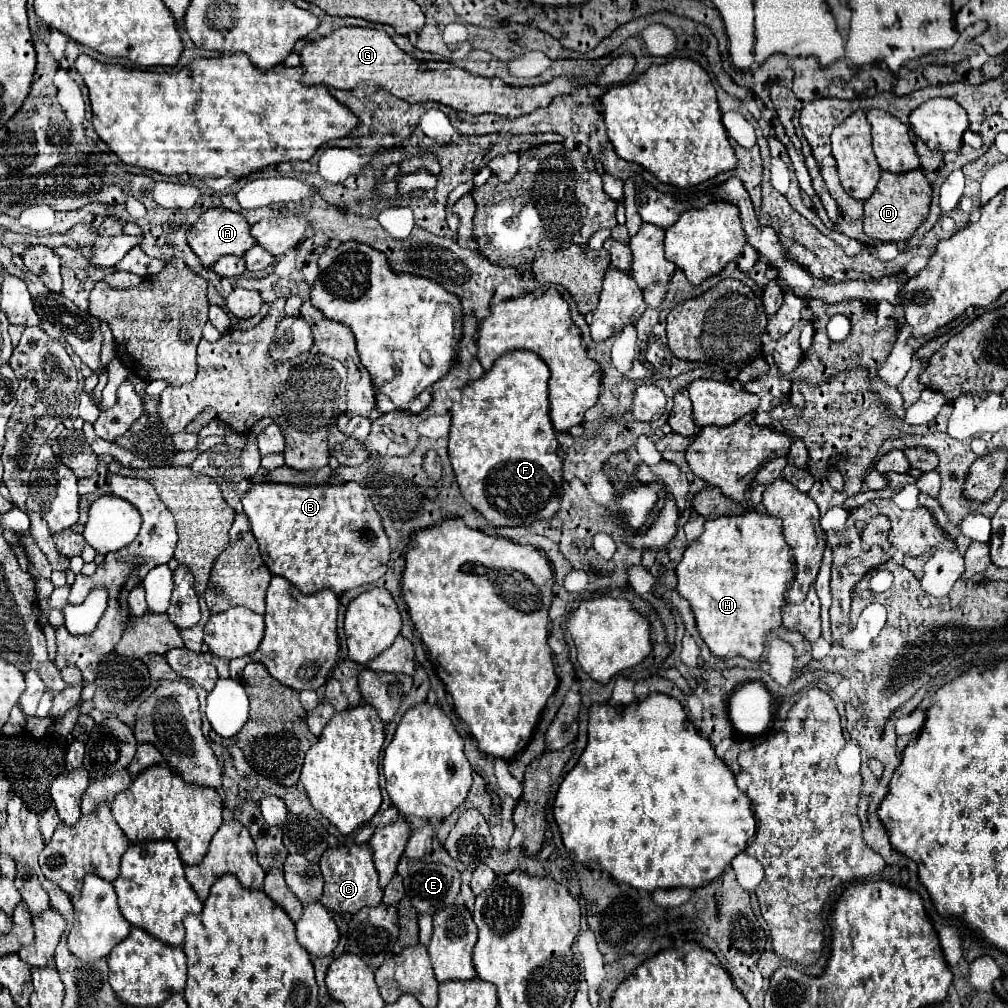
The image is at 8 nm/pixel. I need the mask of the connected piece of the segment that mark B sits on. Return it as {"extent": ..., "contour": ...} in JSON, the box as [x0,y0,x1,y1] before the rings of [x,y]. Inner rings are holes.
{"extent":[242,482,388,596],"contour":[[[260,482],[242,496],[242,506],[270,574],[286,578],[302,594],[328,588],[342,596],[346,590],[376,582],[386,574],[388,536],[366,488],[356,482],[338,486]]]}

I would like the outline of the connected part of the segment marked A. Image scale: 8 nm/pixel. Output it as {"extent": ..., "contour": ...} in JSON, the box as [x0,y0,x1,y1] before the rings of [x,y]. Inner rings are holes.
{"extent":[186,208,252,266],"contour":[[[210,208],[198,218],[194,226],[188,228],[186,242],[194,250],[194,254],[200,258],[202,266],[212,266],[220,256],[226,256],[226,254],[242,256],[246,250],[250,250],[252,234],[250,234],[250,224],[238,212],[224,210],[224,208]]]}

